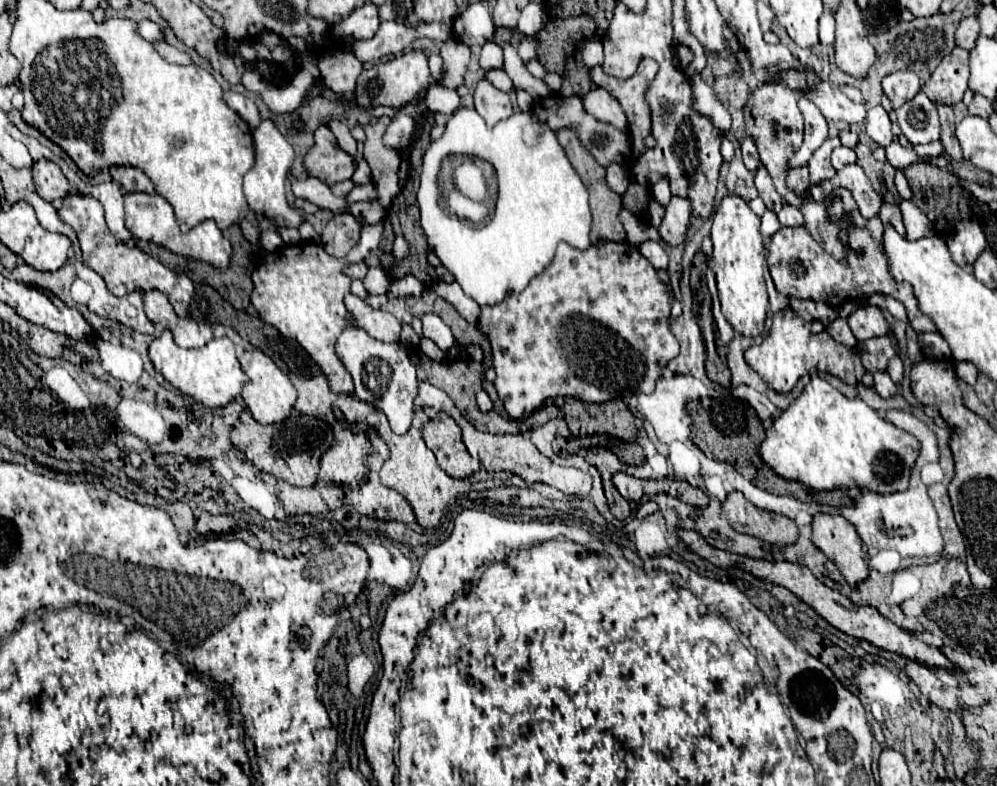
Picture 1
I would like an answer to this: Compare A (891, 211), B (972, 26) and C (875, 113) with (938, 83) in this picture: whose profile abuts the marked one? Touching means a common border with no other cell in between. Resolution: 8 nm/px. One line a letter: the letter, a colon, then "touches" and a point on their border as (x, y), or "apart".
A: apart
B: touches (962, 47)
C: apart

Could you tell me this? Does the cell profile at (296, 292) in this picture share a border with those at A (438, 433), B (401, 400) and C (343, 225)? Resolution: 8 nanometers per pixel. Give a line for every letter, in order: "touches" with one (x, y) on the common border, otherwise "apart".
A: apart
B: touches (339, 355)
C: touches (349, 249)

